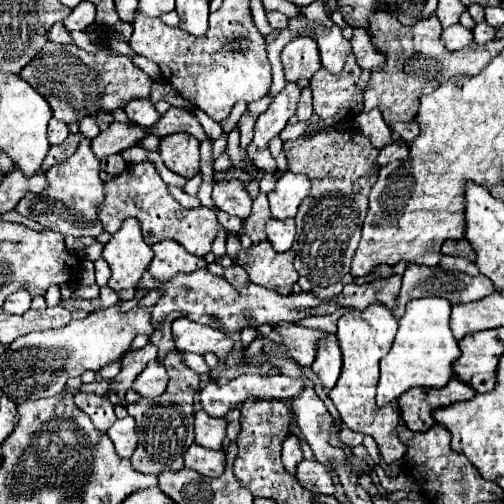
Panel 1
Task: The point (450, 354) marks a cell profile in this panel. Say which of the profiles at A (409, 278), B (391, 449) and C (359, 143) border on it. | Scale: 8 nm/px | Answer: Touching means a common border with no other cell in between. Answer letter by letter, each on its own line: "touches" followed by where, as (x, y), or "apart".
A: touches (424, 297)
B: touches (379, 371)
C: apart

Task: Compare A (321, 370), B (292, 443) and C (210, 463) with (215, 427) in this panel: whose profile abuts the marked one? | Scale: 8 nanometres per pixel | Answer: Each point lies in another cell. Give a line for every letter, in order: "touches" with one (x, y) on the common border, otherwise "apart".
A: apart
B: apart
C: touches (206, 447)

